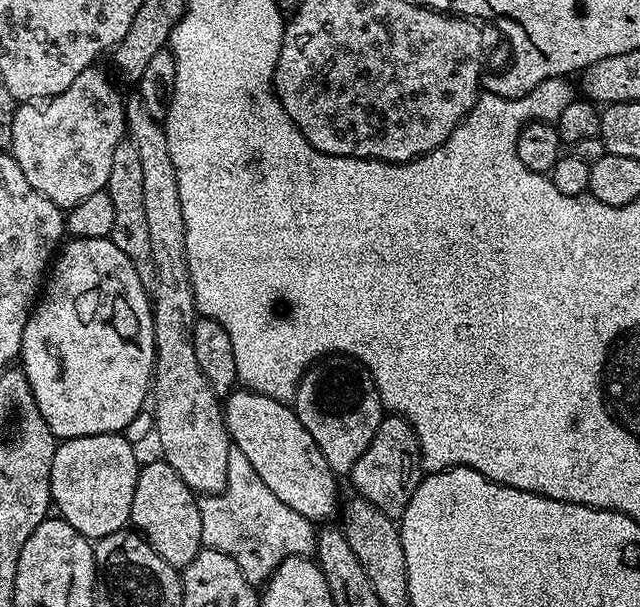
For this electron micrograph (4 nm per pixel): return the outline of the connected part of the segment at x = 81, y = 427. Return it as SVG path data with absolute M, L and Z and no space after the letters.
M75 237L61 246L45 282L44 292L24 327L20 368L32 387L36 407L40 415L44 415L44 423L48 423L55 438L122 433L137 419L142 404L145 401L147 404L152 393L152 297L142 285L140 275L136 275L132 259L128 259L128 255L124 255L124 251L120 251L109 237Z

